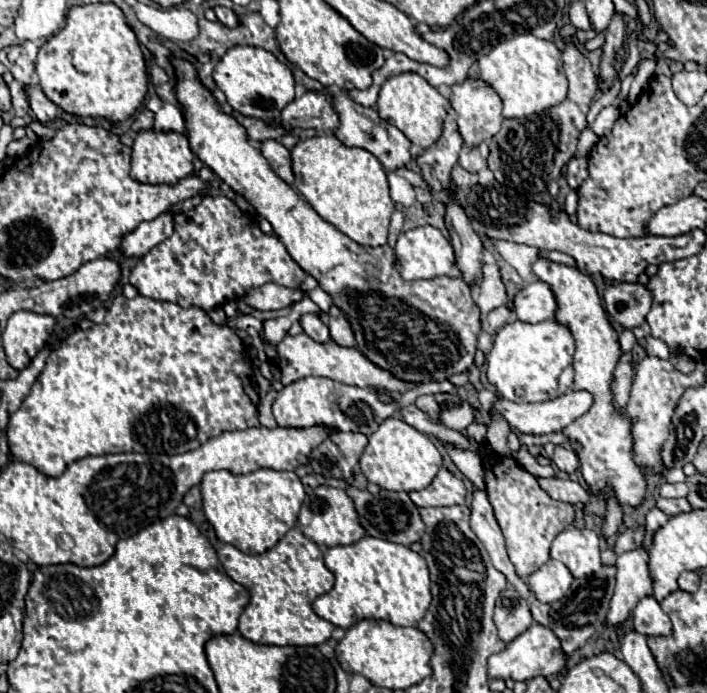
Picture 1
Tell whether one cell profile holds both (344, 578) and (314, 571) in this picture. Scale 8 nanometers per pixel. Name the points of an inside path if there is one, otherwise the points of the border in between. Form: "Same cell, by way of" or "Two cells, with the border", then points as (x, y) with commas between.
Two cells, with the border (324, 550), (324, 562), (327, 569), (335, 576), (335, 586), (329, 593), (325, 593), (325, 595), (321, 595), (313, 601), (313, 611), (315, 612)

